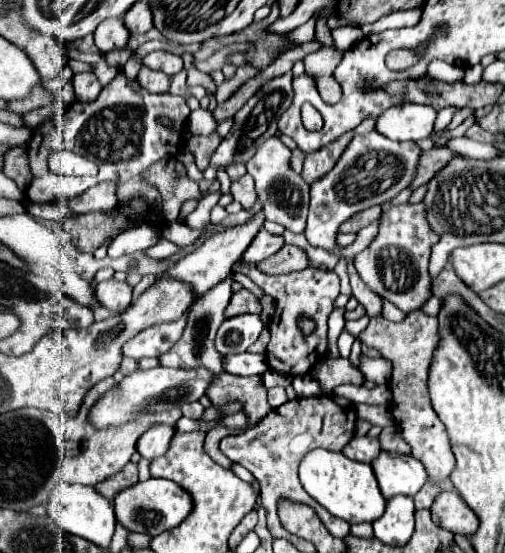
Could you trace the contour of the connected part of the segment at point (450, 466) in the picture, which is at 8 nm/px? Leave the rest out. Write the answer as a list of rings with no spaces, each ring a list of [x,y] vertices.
[[[413,311],[405,317],[401,323],[391,323],[385,317],[373,317],[365,331],[359,335],[361,343],[375,347],[381,351],[383,357],[387,357],[393,363],[393,377],[391,377],[391,393],[393,403],[391,411],[395,417],[395,423],[399,425],[405,441],[413,449],[413,457],[419,459],[429,475],[429,481],[437,483],[443,479],[449,479],[451,471],[455,469],[455,457],[449,447],[449,437],[445,431],[445,425],[429,405],[429,393],[427,393],[427,369],[431,363],[433,349],[439,341],[437,333],[437,317],[429,317],[421,311]]]

